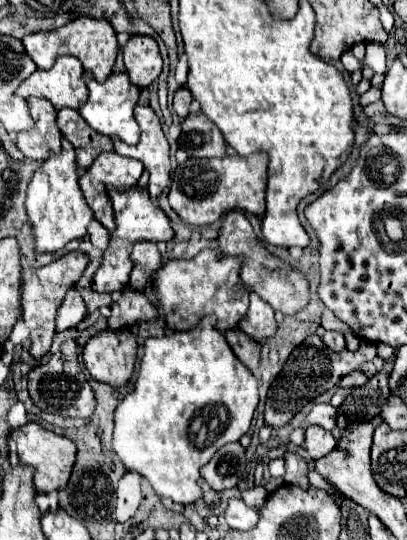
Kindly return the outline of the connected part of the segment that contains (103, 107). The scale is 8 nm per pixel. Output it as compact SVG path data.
M83 74L85 84L89 88L89 100L85 106L79 108L79 114L83 116L83 120L97 130L99 134L105 136L119 136L123 142L127 144L137 144L139 140L139 126L137 120L133 116L133 108L137 104L139 98L139 88L131 86L127 80L127 74L111 74L105 82L97 82L91 74Z

